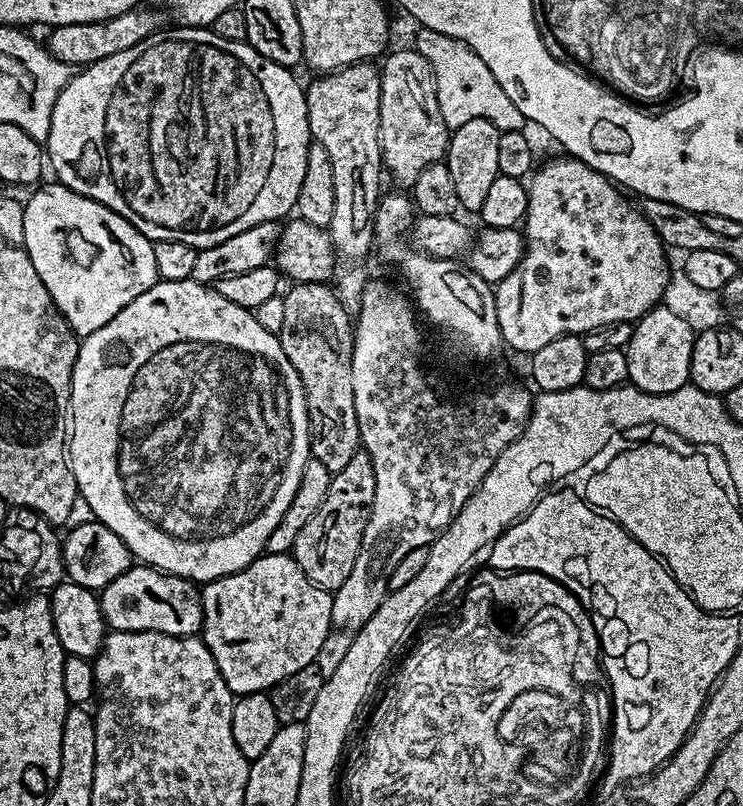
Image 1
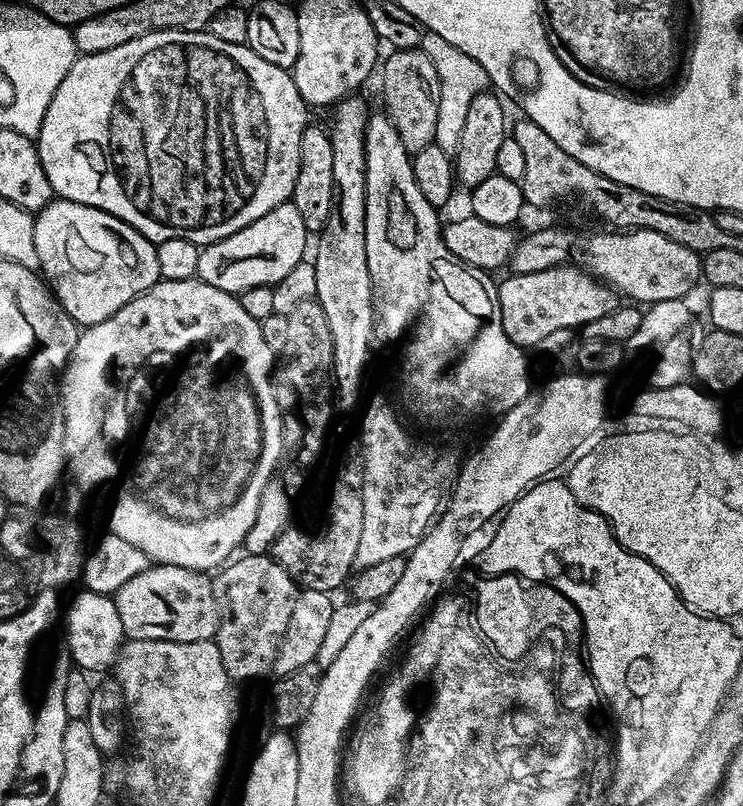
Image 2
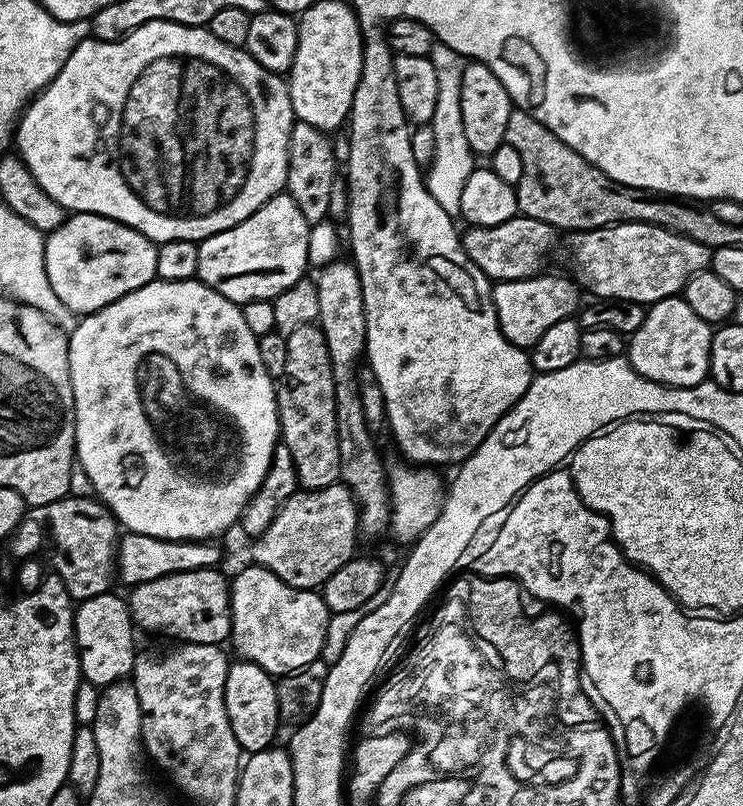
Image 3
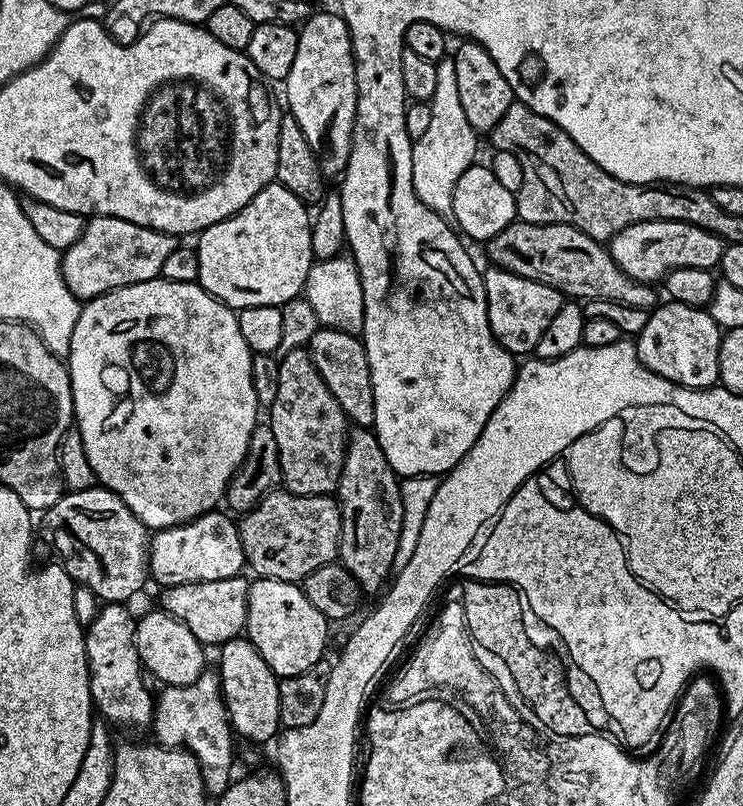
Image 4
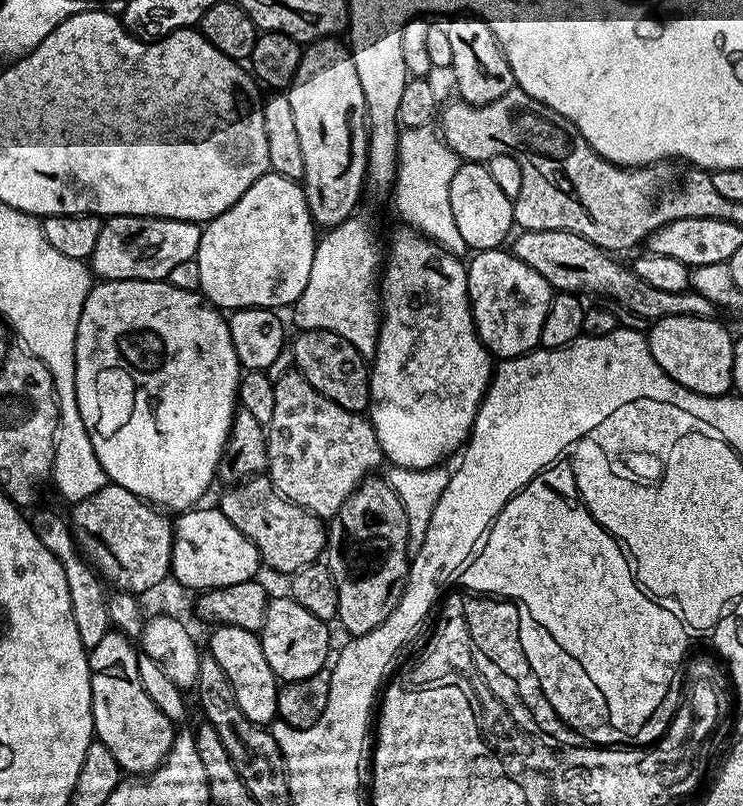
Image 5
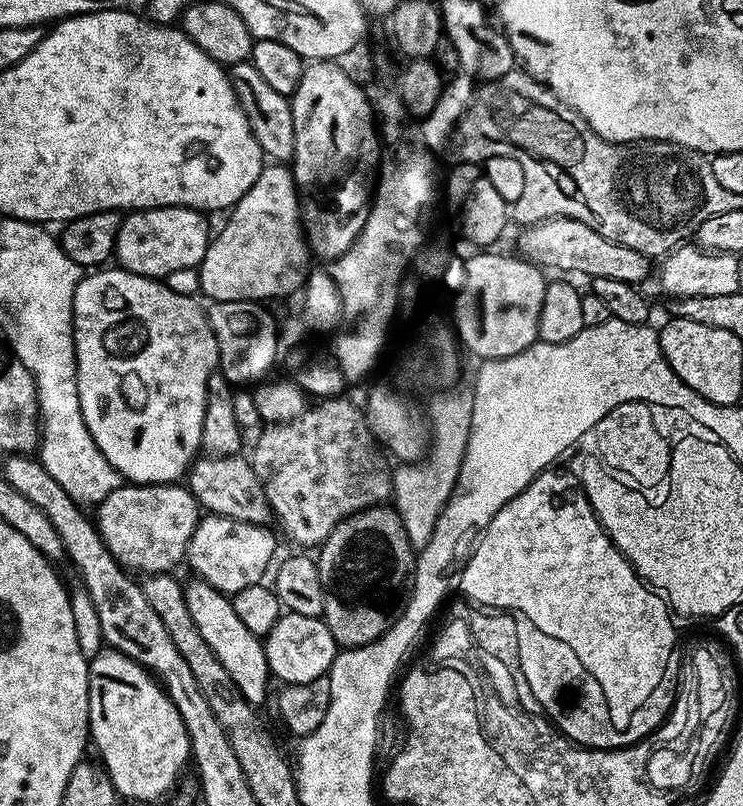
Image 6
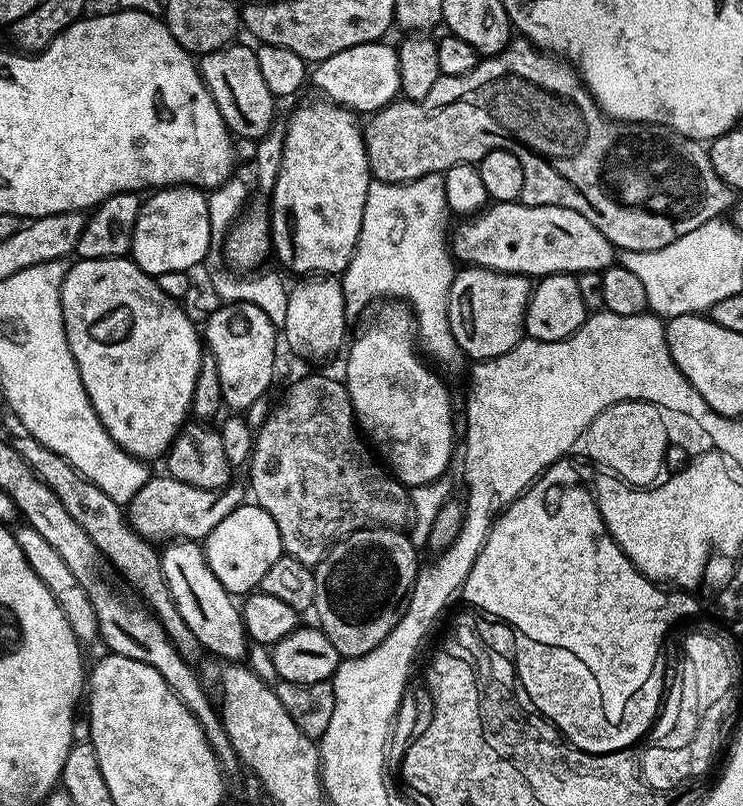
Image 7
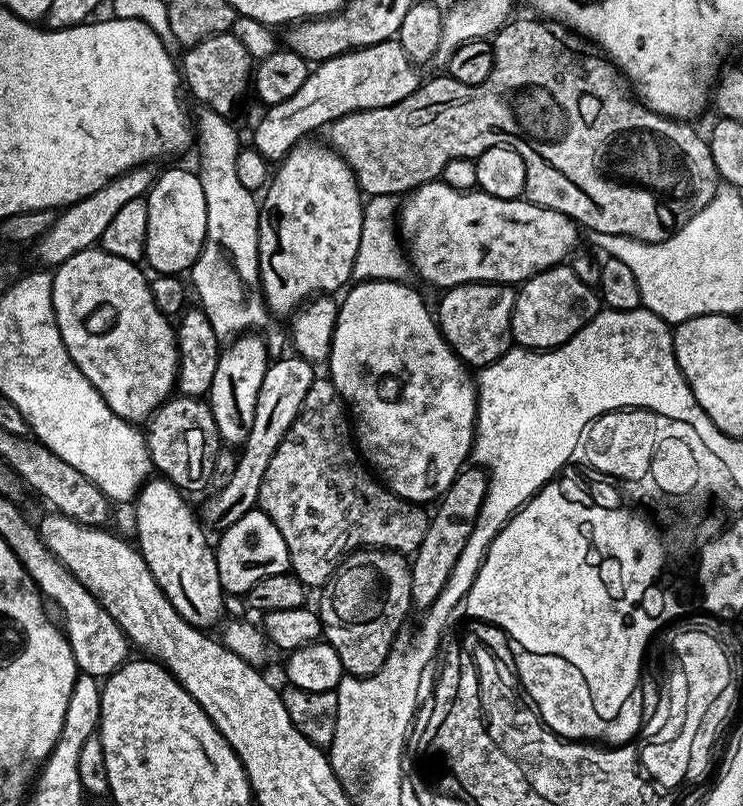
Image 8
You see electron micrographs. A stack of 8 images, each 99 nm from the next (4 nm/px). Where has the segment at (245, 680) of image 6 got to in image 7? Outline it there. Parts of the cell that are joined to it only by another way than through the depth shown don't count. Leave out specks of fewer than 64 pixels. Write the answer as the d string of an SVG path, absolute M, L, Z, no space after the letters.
M177 540L165 548L168 549L160 552L162 574L166 574L178 614L182 614L186 626L194 630L194 638L198 638L201 649L221 656L219 659L224 662L243 661L250 649L250 637L244 628L241 605L237 601L235 604L233 593L226 591L222 582L214 578L214 570L210 570L206 562L203 547L194 540Z

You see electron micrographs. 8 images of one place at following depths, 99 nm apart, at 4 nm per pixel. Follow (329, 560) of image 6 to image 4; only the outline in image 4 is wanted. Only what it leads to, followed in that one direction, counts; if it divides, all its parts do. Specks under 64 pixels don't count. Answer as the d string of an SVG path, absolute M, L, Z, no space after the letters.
M353 427L348 434L340 484L335 490L340 506L338 560L346 570L350 570L350 574L354 574L361 593L379 593L393 575L394 554L398 554L398 538L402 534L404 513L401 483L401 477L389 462L388 453L379 444L373 429Z

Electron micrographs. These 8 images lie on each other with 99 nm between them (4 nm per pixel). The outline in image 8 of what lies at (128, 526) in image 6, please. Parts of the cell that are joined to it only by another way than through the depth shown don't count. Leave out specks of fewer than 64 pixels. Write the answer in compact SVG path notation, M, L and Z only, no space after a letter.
M297 354L289 355L282 357L281 360L273 359L269 363L266 378L262 378L262 390L258 390L258 406L254 406L254 426L250 426L250 434L239 449L234 478L230 478L230 482L226 482L222 490L212 492L204 504L202 520L209 529L228 528L234 522L238 522L242 514L257 507L266 466L270 466L274 450L278 450L282 438L290 430L302 406L302 398L306 398L306 390L310 390L312 381L317 379L318 372L315 372L317 369L312 362L304 360Z

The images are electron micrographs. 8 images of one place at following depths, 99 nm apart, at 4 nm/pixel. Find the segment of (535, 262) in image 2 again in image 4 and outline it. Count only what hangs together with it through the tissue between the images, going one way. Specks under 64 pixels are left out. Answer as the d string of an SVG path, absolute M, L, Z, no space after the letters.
M651 220L626 226L626 230L622 230L607 241L606 247L614 262L623 272L630 274L630 278L643 284L655 285L674 270L715 269L720 263L726 242L718 234L710 230L702 230L702 226L694 226L690 222Z

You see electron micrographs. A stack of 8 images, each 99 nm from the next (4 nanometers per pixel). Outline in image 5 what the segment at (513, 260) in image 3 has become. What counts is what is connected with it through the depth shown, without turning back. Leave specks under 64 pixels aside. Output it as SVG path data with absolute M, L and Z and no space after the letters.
M534 230L521 231L516 241L510 244L510 251L530 270L538 270L542 278L556 292L597 292L600 296L609 296L612 304L626 306L626 310L634 310L638 318L646 318L650 322L670 318L671 316L707 316L711 317L714 305L695 290L669 294L667 290L658 290L650 286L650 282L642 282L631 267L619 264L615 255L609 254L594 242L590 242L581 232L566 230Z

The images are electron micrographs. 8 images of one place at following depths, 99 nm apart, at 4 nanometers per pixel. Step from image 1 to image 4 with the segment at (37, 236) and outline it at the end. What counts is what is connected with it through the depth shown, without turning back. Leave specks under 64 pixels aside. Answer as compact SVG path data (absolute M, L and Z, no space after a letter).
M93 216L85 223L82 238L78 238L74 246L70 246L62 253L60 269L64 271L64 281L68 289L76 295L77 300L87 302L115 288L157 279L162 270L162 262L166 262L170 252L177 246L177 237L171 236L169 232L143 228L134 222L126 222L113 216Z

